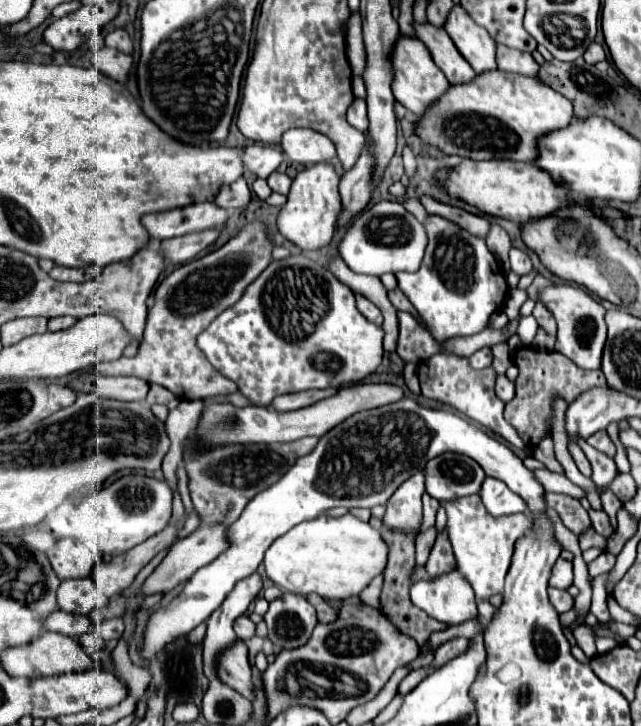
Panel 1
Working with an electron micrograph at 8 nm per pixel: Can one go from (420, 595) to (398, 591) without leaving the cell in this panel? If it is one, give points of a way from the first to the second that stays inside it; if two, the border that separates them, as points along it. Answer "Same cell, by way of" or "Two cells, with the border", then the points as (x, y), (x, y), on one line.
Two cells, with the border (411, 584), (409, 595), (412, 604), (426, 612), (430, 618), (447, 627)

